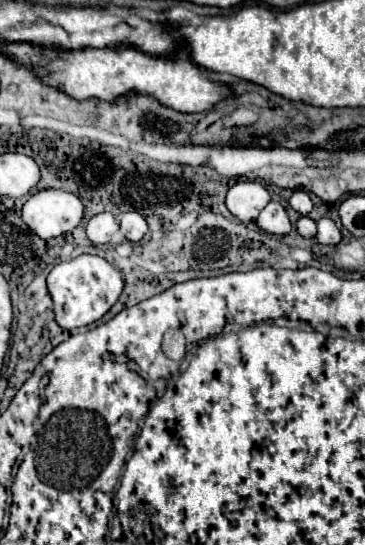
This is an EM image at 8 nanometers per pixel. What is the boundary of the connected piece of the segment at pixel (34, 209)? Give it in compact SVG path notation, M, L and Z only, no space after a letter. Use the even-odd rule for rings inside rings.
M46 188L32 194L22 206L22 220L44 240L74 230L82 220L84 206L78 196Z

